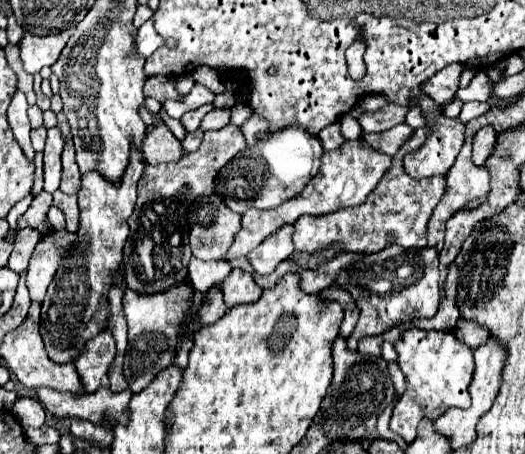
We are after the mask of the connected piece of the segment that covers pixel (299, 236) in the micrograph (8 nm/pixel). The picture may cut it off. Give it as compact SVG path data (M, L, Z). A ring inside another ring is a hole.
M421 127L413 133L413 137L397 151L393 157L391 167L387 169L387 175L379 181L379 187L371 191L365 203L359 207L349 207L347 211L337 211L331 215L319 215L309 217L301 215L295 221L295 233L293 233L293 245L295 251L313 253L329 247L331 243L341 243L345 251L359 251L359 253L377 253L385 249L387 245L387 233L395 235L397 245L411 249L419 247L423 249L427 245L427 221L439 203L445 187L445 177L435 175L431 179L415 179L403 171L403 155L415 153L431 135L431 127Z

